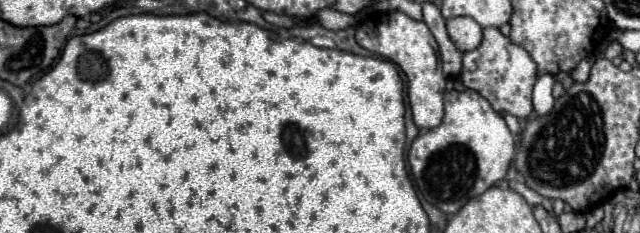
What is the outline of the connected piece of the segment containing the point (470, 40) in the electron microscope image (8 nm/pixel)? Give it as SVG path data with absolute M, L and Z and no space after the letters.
M454 17L446 21L448 35L454 41L454 45L466 53L476 49L482 43L482 27L470 19L470 17Z

